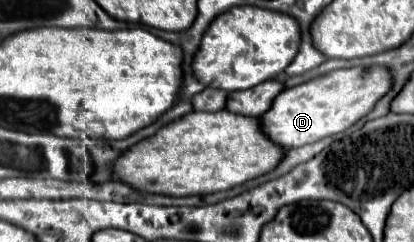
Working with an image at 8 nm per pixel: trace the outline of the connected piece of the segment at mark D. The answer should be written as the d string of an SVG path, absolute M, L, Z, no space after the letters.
M353 67L331 71L307 83L295 85L291 89L283 89L271 103L271 107L259 117L261 131L267 139L283 149L303 147L307 143L315 143L323 137L341 133L357 123L363 115L367 115L375 101L383 97L389 89L391 75L383 67Z

